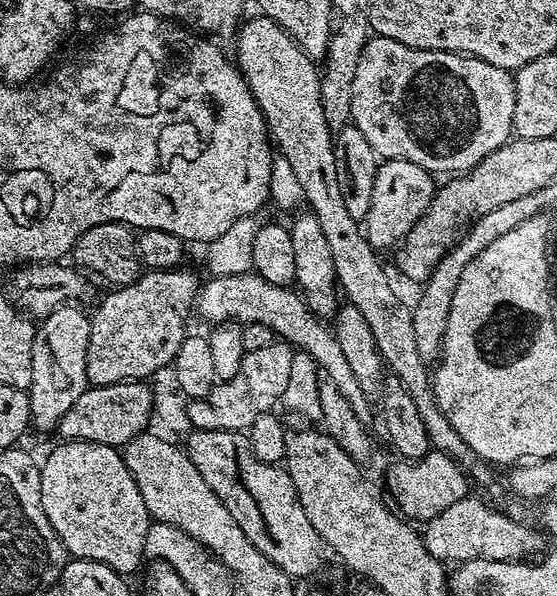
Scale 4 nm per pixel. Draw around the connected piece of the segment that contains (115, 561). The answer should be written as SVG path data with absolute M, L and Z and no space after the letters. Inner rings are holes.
M64 441L48 458L43 458L40 474L42 511L46 511L50 527L54 527L58 539L73 558L97 561L121 575L129 575L140 564L145 564L144 548L150 518L146 503L142 503L142 491L138 491L138 483L134 483L119 448L93 441Z

